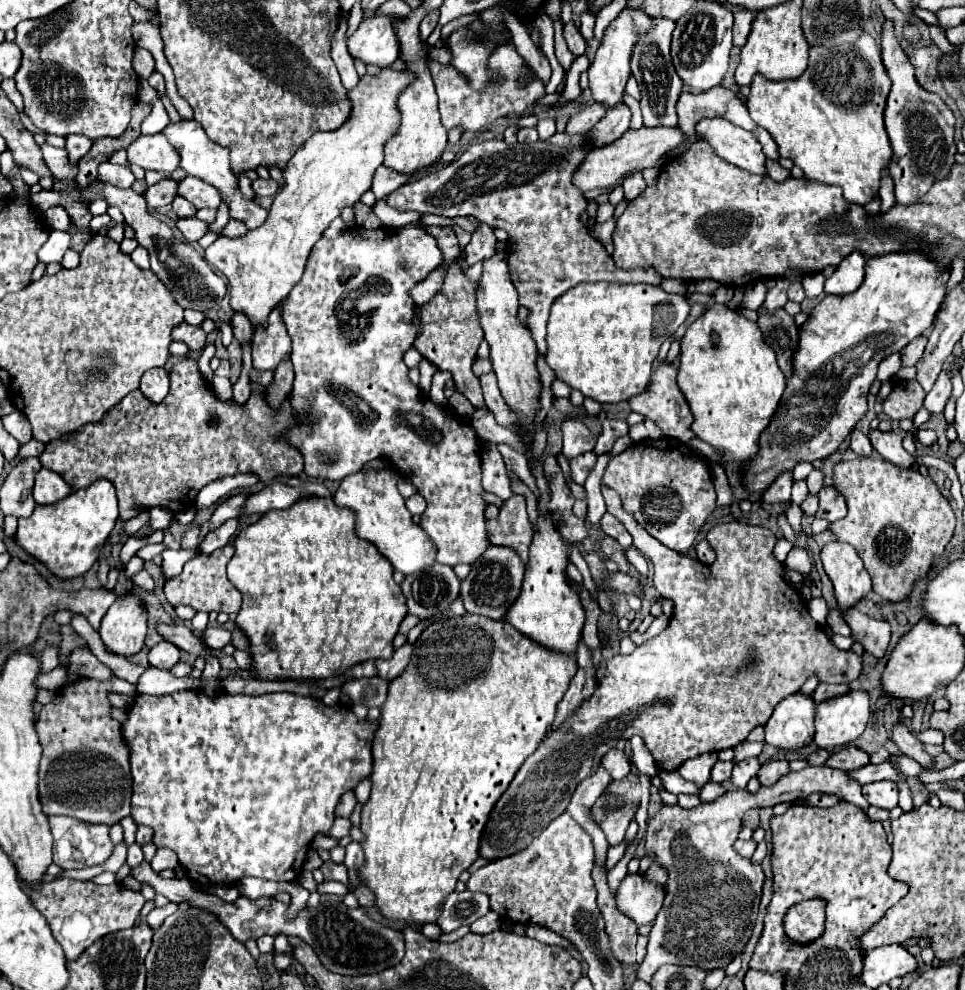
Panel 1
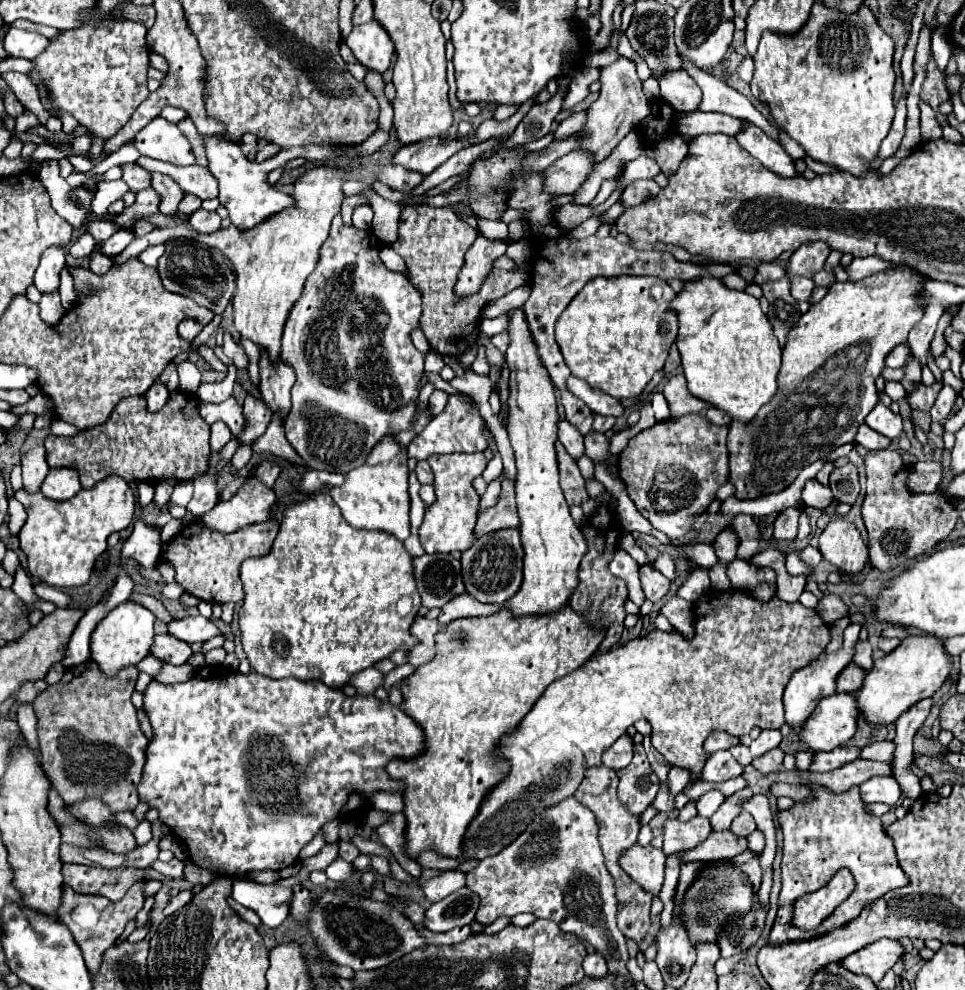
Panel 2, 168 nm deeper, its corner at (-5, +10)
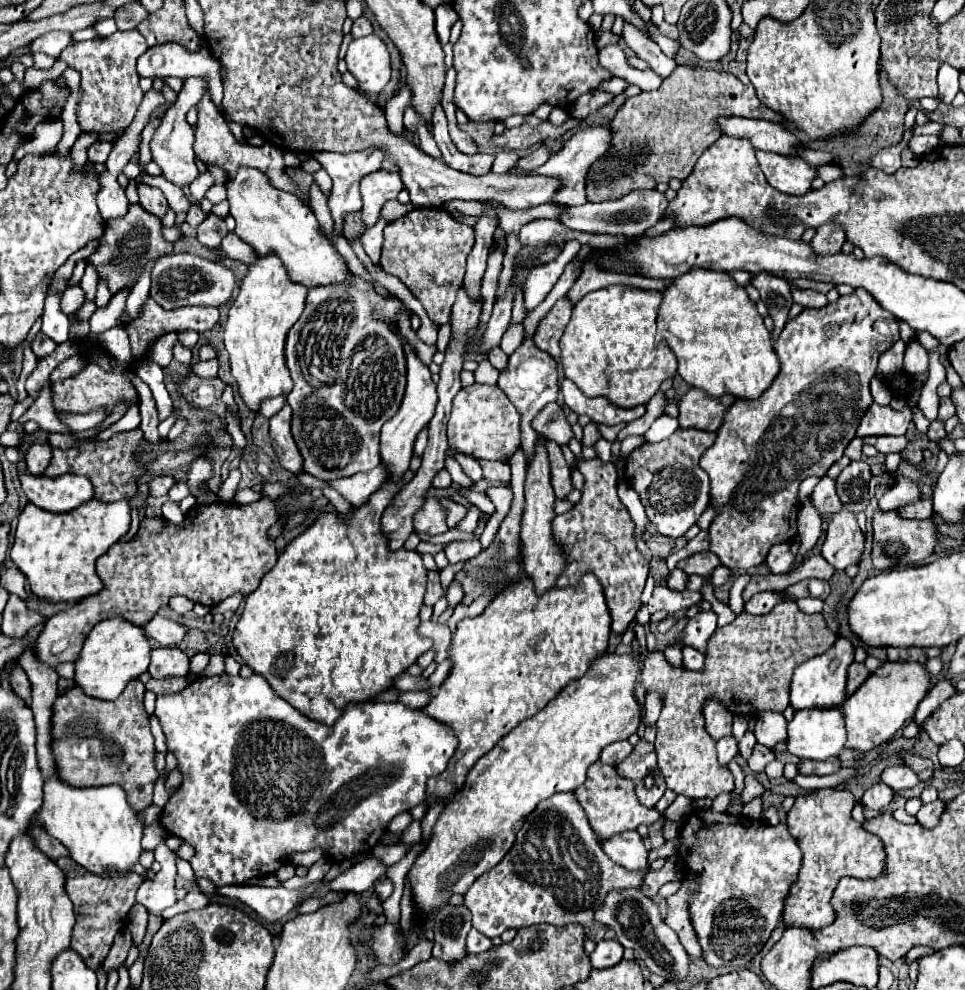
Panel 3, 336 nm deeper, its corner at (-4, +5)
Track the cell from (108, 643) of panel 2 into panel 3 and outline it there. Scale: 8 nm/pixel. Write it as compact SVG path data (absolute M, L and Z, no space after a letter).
M110 617L98 623L94 631L90 631L76 663L74 663L74 683L84 691L84 695L94 699L112 701L124 691L124 687L136 679L140 673L148 669L150 663L150 643L142 631L142 627L128 623L122 617Z

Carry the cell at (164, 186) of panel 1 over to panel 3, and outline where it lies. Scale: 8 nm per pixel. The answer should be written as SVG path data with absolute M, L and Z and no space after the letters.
M132 205L124 217L106 223L106 231L98 241L96 251L86 259L86 263L96 267L98 281L106 281L112 295L124 289L132 289L150 261L160 259L164 255L172 255L174 245L162 237L160 229L160 219L150 215L148 211L142 211L140 205Z

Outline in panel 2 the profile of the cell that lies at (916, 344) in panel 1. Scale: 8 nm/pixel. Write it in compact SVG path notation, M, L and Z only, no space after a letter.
M911 356L907 362L905 362L905 376L901 380L901 384L905 386L905 390L915 390L915 386L921 382L921 364L915 356Z

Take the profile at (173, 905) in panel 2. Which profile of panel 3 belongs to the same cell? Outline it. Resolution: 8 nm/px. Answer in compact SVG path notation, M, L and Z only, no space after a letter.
M190 889L184 899L180 899L176 905L168 907L166 911L162 911L162 917L170 919L170 917L174 917L178 913L186 913L186 911L192 911L192 909L202 909L202 907L206 907L210 903L212 901L210 901L210 897L206 893L202 893L200 889Z

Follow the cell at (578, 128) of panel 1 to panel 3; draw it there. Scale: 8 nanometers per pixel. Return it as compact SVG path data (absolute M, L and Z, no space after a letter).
M542 145L542 147L538 147L536 151L522 155L522 157L518 159L518 163L516 163L516 169L520 169L522 173L534 173L548 157L550 157L550 155L548 155L548 149Z

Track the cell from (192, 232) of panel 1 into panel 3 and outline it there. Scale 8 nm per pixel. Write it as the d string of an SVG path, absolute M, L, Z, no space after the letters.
M210 213L204 219L204 223L198 227L198 241L202 245L206 245L206 247L218 249L220 243L222 243L222 239L226 237L226 233L228 233L228 227L226 227L224 219L220 219L214 213Z

